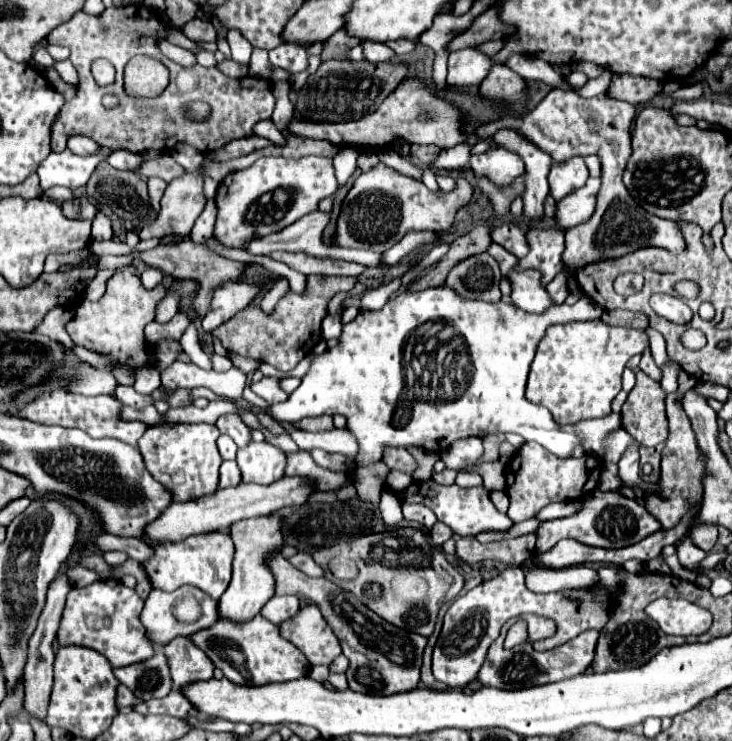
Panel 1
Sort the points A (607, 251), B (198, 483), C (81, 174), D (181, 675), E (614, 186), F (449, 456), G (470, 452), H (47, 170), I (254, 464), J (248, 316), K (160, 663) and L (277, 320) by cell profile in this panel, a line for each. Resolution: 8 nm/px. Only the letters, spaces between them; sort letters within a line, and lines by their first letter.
A E
B
C H
D
F G
I
J L
K

